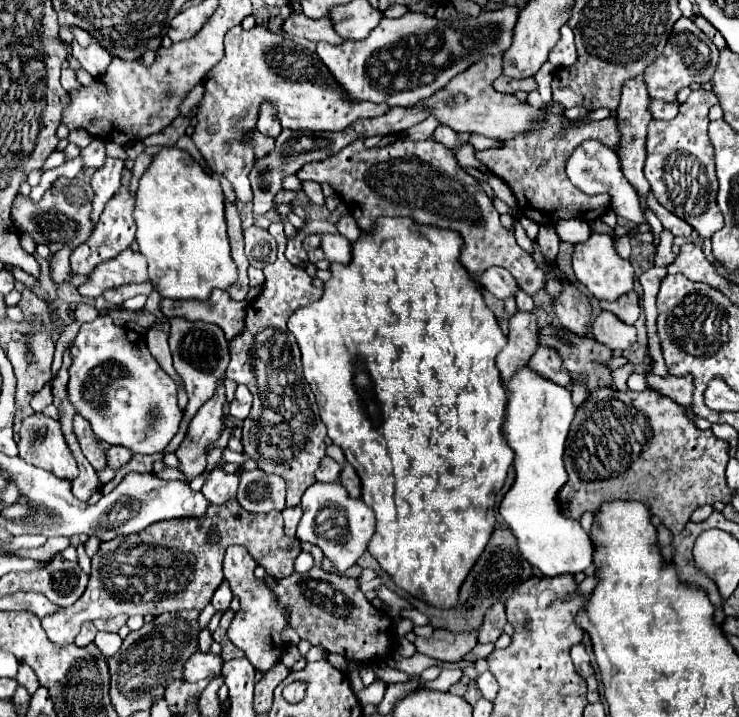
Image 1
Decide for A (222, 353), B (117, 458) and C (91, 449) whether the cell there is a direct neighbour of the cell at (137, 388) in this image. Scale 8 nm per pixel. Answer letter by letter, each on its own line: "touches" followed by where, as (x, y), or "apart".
A: touches (176, 432)
B: touches (123, 446)
C: touches (92, 429)

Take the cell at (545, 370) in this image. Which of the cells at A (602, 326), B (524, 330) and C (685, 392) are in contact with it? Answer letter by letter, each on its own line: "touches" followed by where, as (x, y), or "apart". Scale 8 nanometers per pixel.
A: apart
B: touches (532, 354)
C: apart

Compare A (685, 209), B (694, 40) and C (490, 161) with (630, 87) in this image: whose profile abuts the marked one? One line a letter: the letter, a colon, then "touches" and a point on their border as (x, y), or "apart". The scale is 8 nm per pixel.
A: touches (646, 154)
B: touches (646, 86)
C: touches (619, 133)

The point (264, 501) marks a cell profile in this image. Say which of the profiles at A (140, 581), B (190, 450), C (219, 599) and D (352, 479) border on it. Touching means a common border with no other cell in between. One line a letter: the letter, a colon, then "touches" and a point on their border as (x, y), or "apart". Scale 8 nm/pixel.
A: touches (255, 512)
B: apart
C: apart
D: apart

